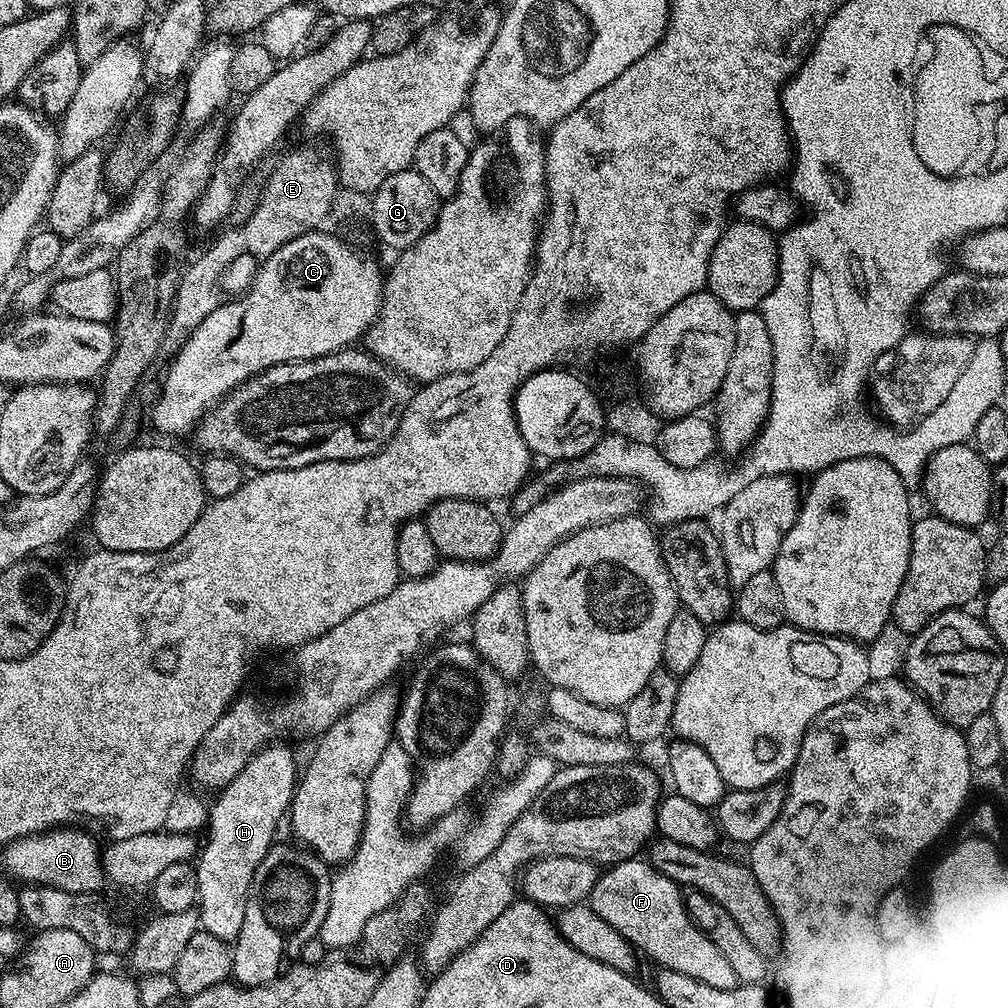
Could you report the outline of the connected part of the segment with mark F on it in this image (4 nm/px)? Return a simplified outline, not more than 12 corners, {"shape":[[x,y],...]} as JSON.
{"shape":[[643,859],[594,886],[598,918],[656,966],[737,987],[681,885]]}

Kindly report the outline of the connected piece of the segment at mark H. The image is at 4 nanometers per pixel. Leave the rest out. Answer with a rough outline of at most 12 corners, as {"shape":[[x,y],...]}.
{"shape":[[261,747],[211,801],[198,924],[235,941],[298,764]]}

